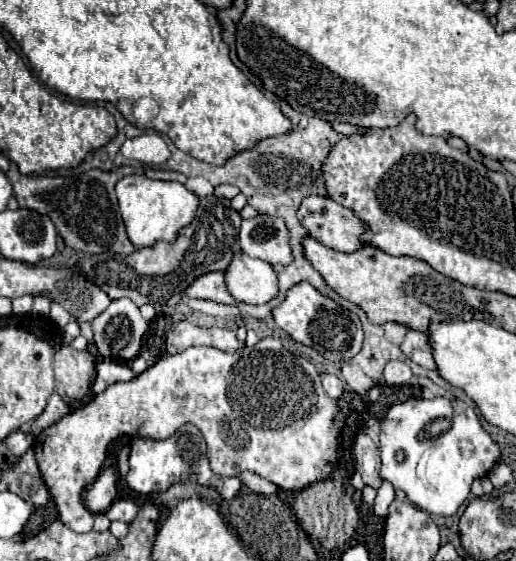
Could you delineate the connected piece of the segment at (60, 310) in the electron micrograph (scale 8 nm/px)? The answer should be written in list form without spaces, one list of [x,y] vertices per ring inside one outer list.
[[[52,301],[52,321],[56,321],[60,327],[64,327],[68,321],[70,321],[70,315],[68,315],[68,311],[64,309],[64,307],[60,307],[60,303],[56,303],[56,301]]]

